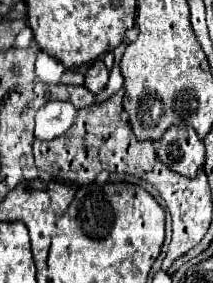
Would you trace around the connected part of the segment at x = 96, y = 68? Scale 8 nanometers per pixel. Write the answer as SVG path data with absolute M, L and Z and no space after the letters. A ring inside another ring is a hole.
M97 59L95 63L89 65L89 69L85 73L85 87L97 95L107 85L107 75L109 75L109 71L107 71L103 59Z

